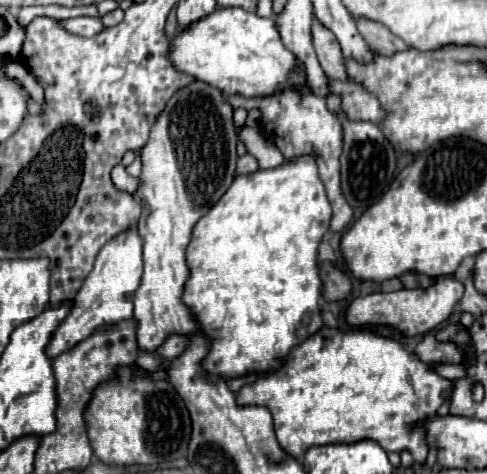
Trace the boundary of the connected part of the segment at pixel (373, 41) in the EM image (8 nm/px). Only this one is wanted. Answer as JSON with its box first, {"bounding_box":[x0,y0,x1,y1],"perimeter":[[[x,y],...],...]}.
{"bounding_box":[357,20,407,56],"perimeter":[[[357,20],[357,28],[367,44],[371,44],[371,48],[381,56],[393,56],[395,52],[407,50],[407,44],[399,36],[391,34],[383,24],[371,20]]]}

